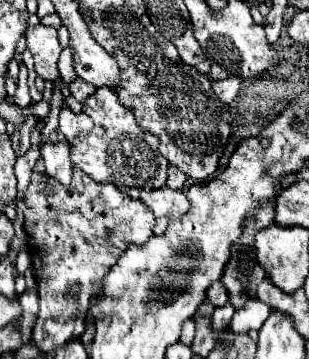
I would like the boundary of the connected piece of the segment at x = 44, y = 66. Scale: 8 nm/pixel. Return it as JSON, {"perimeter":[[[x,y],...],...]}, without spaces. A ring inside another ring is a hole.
{"perimeter":[[[35,26],[25,30],[27,38],[27,48],[31,50],[35,58],[35,70],[37,76],[43,80],[55,82],[59,78],[59,68],[57,68],[57,58],[61,52],[61,44],[57,40],[57,30],[53,26]]]}

